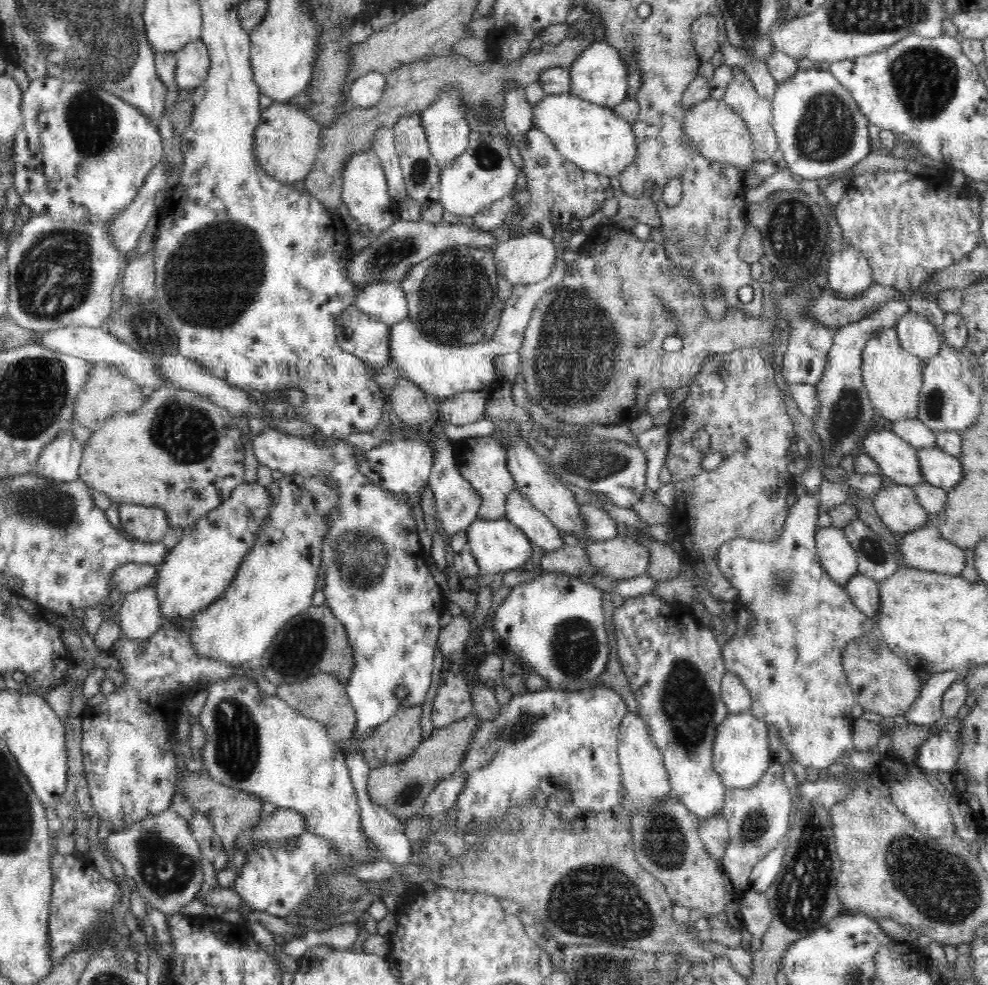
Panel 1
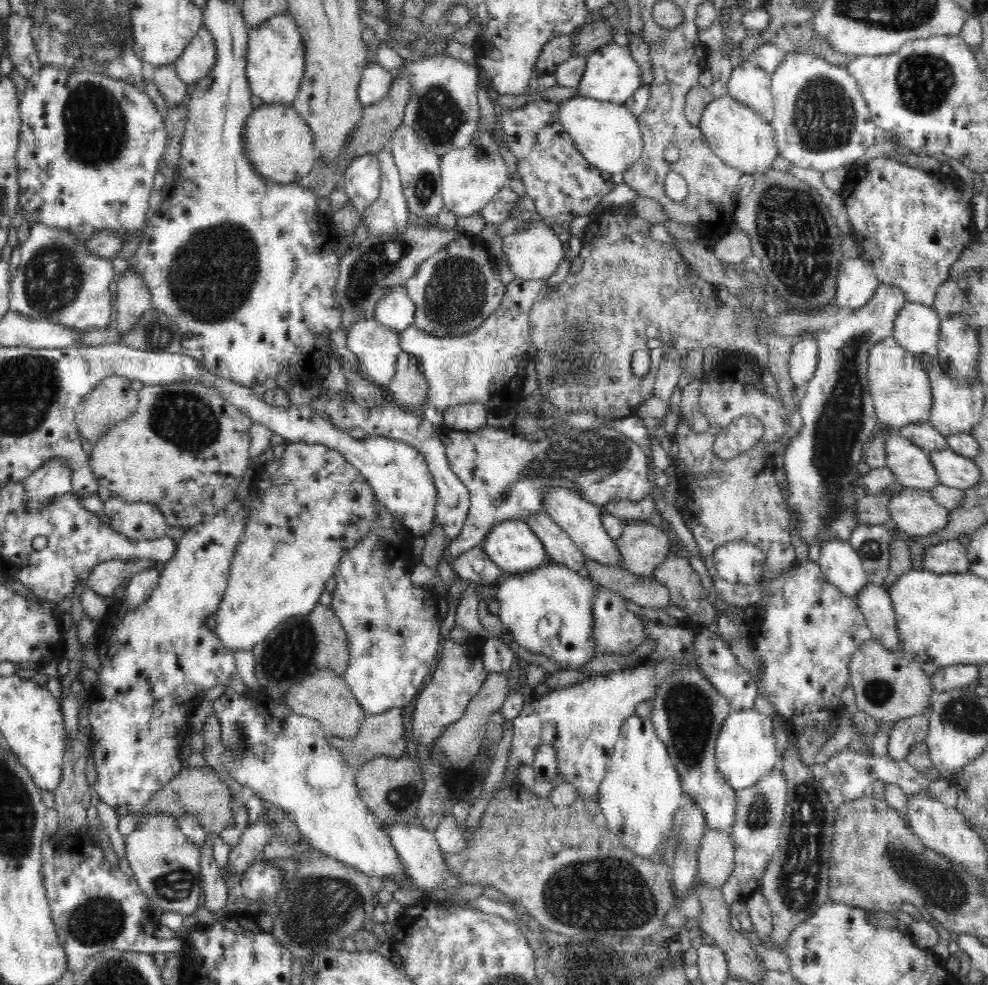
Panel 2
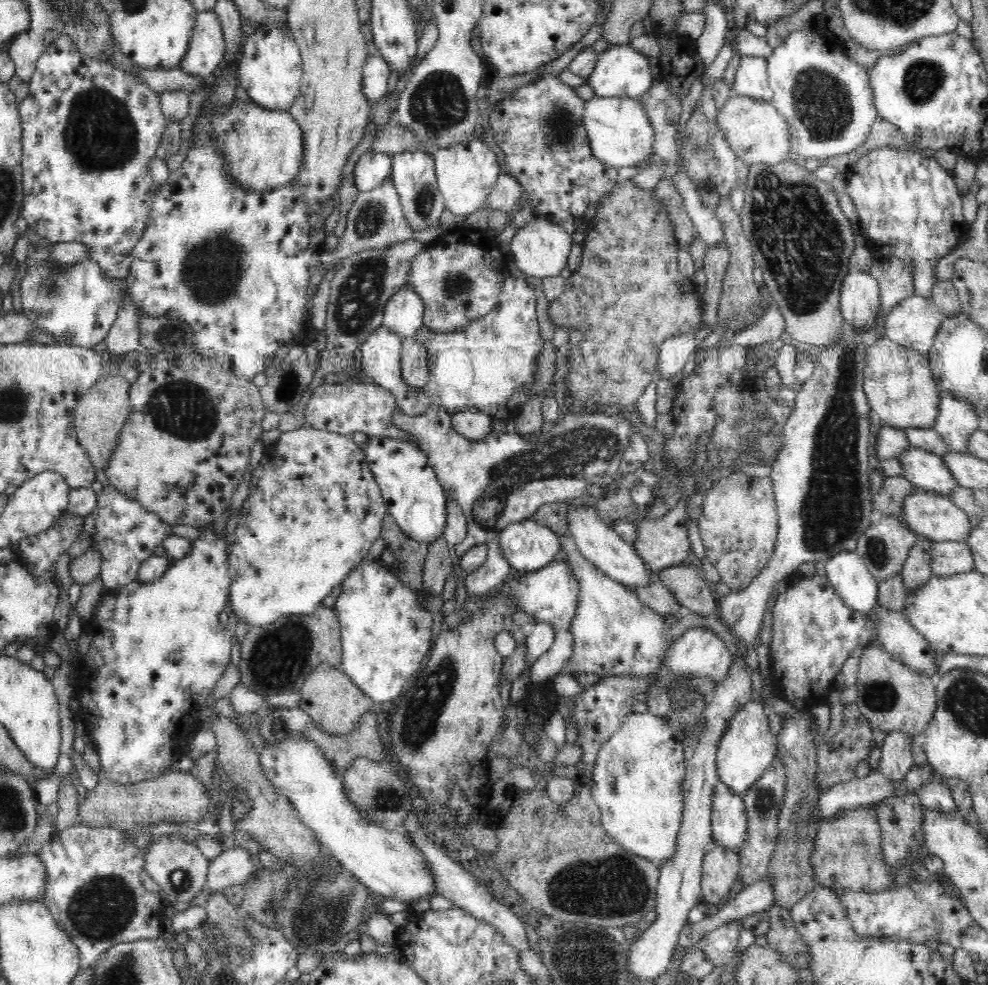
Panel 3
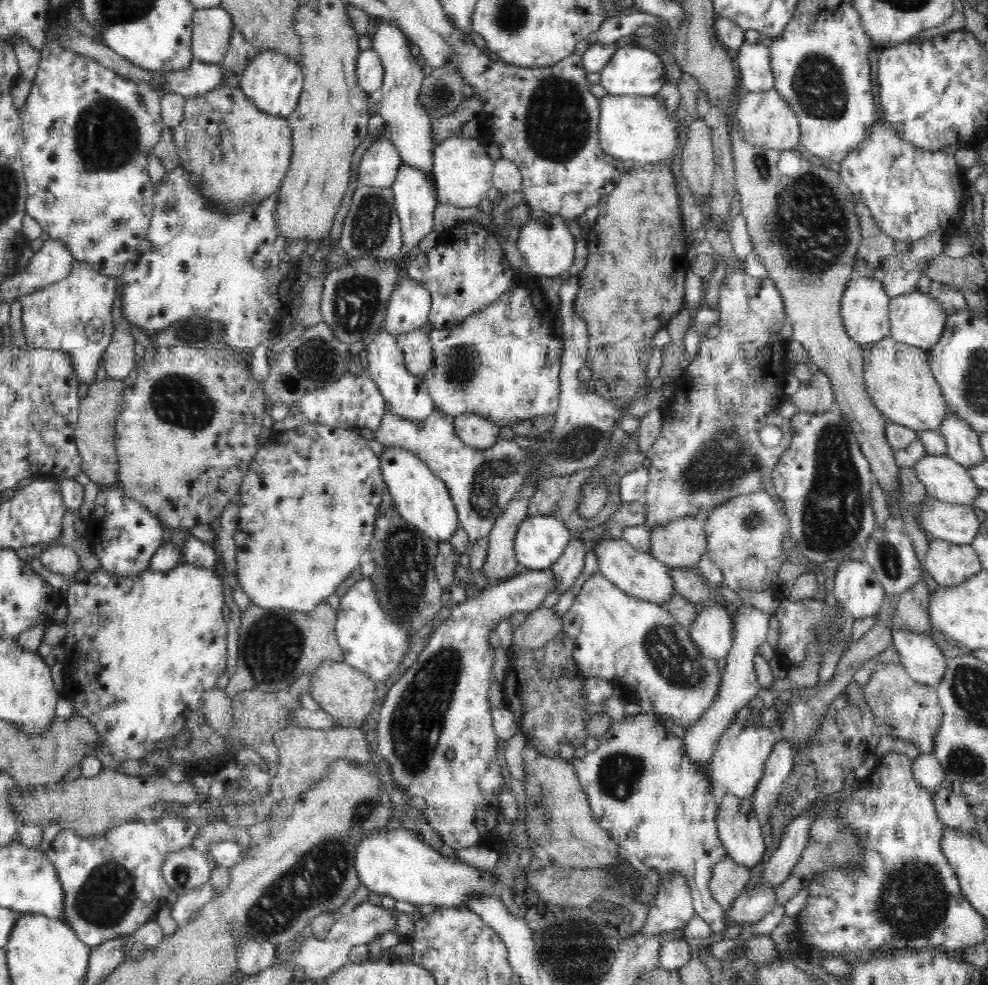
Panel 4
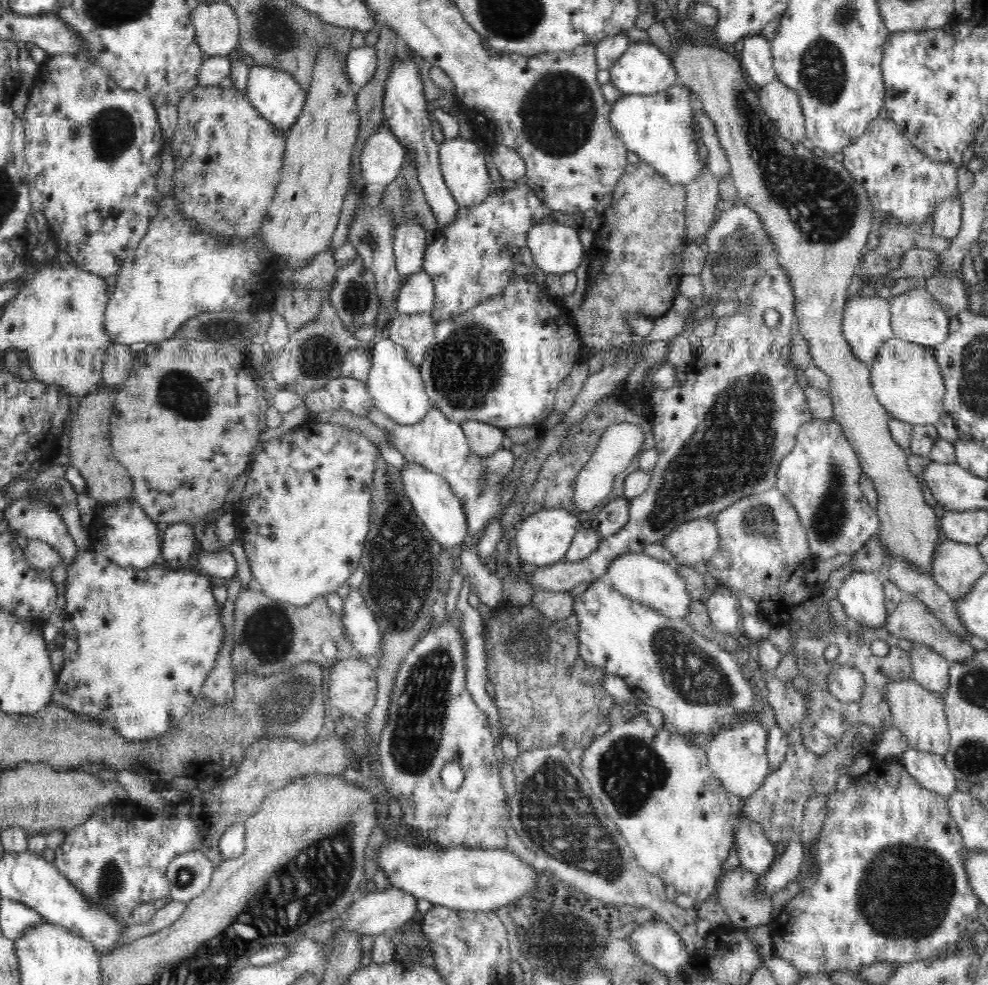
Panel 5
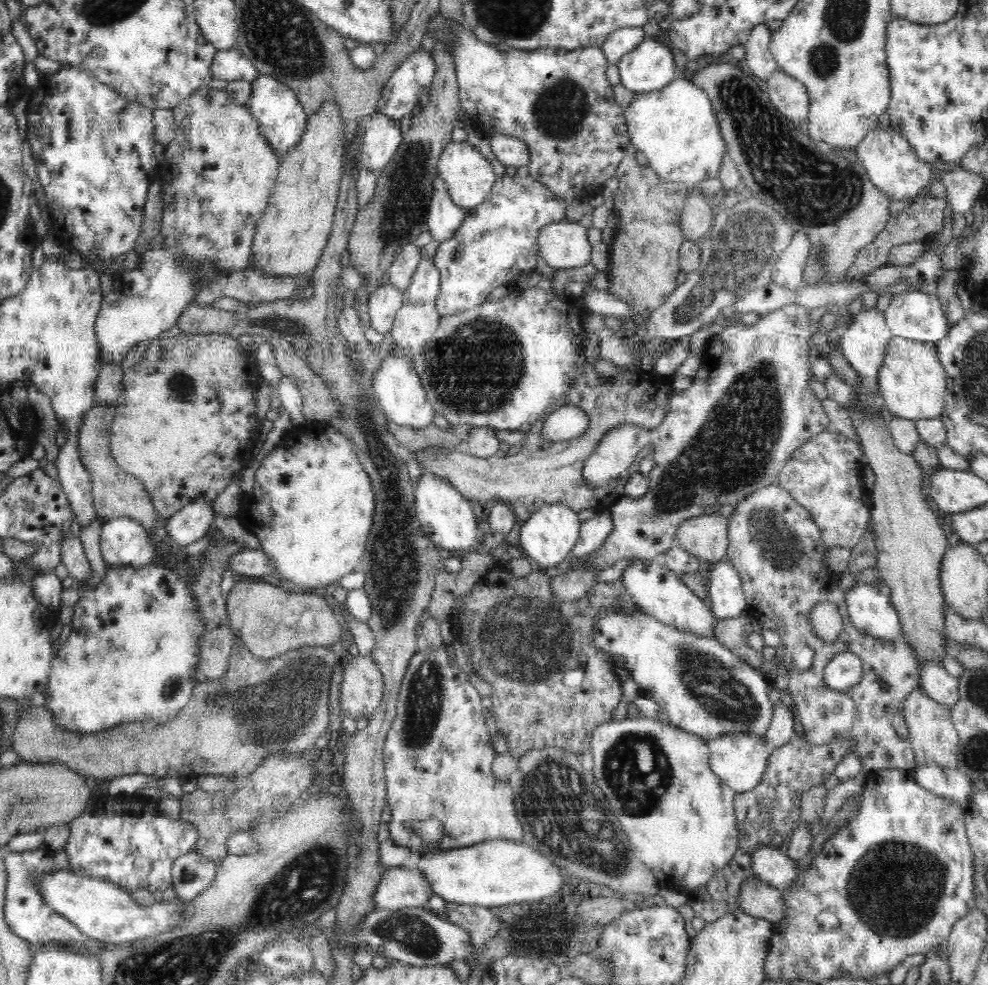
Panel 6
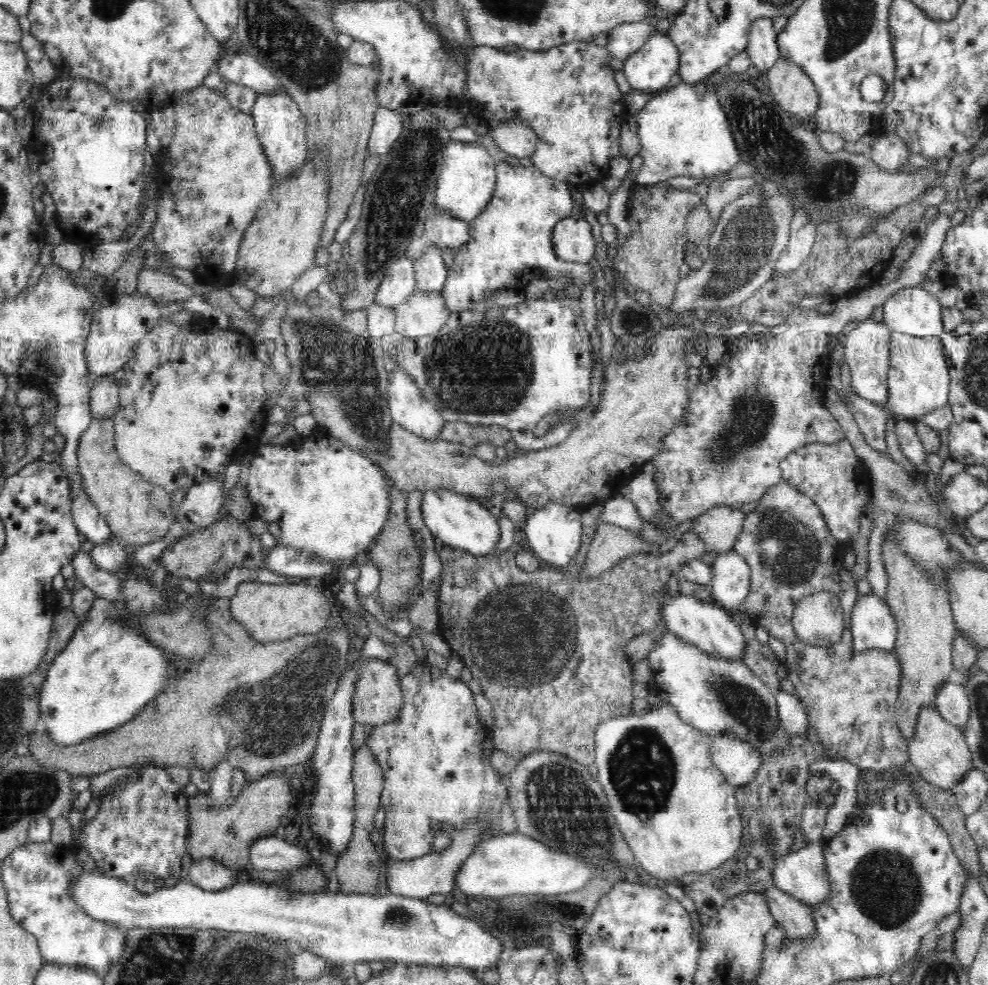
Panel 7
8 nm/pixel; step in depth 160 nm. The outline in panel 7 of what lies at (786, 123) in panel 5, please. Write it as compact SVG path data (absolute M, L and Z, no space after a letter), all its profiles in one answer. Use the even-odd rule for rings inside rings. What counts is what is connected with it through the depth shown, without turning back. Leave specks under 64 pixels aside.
M780 58L767 74L770 91L784 110L798 116L816 112L819 105L818 91L802 68L788 59Z

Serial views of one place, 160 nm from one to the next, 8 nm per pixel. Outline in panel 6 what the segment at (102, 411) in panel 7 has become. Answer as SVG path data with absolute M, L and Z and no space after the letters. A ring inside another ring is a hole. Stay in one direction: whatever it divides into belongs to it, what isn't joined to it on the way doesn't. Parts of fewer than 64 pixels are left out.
M103 363L94 384L98 404L117 405L123 390L124 372L125 369L122 368L121 363Z

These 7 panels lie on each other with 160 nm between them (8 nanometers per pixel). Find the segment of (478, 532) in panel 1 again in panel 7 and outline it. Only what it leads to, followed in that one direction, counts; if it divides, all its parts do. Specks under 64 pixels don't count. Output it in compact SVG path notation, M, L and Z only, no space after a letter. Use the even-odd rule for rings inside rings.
M549 503L543 508L529 512L522 524L530 548L536 553L538 560L544 560L553 567L563 568L578 556L583 534L581 514L580 509L558 503Z

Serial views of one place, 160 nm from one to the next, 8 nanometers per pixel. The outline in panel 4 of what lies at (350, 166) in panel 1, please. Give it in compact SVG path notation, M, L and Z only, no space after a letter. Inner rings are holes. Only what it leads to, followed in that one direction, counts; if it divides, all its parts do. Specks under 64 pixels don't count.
M388 138L379 139L360 160L356 177L356 184L360 187L390 187L403 163L394 144Z

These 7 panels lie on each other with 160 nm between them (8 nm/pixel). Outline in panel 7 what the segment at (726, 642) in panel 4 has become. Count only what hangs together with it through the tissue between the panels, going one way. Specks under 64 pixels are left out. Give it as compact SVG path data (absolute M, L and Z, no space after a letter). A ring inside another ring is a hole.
M732 550L716 556L711 568L709 587L713 600L727 611L735 612L749 593L750 568L746 559Z

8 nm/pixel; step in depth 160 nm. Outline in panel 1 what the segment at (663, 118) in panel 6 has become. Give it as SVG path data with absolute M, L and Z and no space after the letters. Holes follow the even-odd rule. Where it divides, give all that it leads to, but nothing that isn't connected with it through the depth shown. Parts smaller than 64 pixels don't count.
M571 93L548 95L533 107L531 121L552 140L564 159L582 170L618 177L636 158L637 145L632 125L622 120L612 107L590 103Z

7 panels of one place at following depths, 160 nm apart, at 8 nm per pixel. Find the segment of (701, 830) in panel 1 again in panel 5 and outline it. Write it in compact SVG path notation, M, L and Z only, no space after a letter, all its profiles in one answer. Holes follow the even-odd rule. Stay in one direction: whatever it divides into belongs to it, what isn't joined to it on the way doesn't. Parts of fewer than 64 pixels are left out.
M740 866L718 880L716 898L731 925L749 928L772 922L771 898L757 892L758 877Z

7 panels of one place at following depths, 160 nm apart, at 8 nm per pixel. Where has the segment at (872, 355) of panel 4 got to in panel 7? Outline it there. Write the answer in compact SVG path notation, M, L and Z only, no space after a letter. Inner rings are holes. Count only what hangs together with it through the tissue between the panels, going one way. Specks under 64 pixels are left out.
M891 332L889 348L888 400L884 407L903 420L914 420L946 406L950 375L940 336L916 337Z

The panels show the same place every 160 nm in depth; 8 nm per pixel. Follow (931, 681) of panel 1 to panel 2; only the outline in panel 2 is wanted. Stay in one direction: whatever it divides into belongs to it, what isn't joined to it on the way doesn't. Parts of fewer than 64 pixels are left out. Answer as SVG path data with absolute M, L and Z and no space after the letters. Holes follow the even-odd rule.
M930 708L921 715L896 721L889 726L890 742L888 742L888 752L886 752L888 757L896 761L905 760L909 748L925 740L930 724L929 712Z

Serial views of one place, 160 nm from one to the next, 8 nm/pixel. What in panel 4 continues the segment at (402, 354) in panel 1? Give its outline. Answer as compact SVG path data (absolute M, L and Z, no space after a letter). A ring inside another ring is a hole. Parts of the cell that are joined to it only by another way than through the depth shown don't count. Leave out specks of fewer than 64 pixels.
M516 282L512 288L508 288L496 301L489 304L484 310L474 312L464 322L460 322L457 325L448 325L440 329L429 328L428 333L432 343L432 364L430 370L424 374L423 379L428 385L430 396L433 398L436 408L453 417L464 413L477 414L491 420L499 427L511 427L519 420L526 420L526 418L533 416L555 415L557 413L560 402L559 370L563 353L563 341L554 336L554 326L552 326L554 318L552 318L550 310L546 308L546 304L542 302L540 294L540 290L532 290L528 283Z

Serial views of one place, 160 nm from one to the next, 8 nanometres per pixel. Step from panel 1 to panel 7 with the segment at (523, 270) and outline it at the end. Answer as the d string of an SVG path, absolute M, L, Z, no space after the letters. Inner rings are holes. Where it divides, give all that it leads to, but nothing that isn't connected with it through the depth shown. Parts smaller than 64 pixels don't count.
M572 214L559 220L551 237L555 255L560 260L580 264L594 261L596 241L586 219Z

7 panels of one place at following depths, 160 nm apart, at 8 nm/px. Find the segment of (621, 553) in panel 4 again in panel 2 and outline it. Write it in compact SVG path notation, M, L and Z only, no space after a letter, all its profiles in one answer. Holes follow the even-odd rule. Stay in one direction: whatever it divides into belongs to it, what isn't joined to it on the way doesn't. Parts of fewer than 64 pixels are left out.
M548 488L543 495L544 512L568 534L568 537L588 559L613 568L620 568L620 562L622 562L620 548L615 544L615 540L606 533L602 525L605 506L594 505L586 501L580 493L568 488Z

